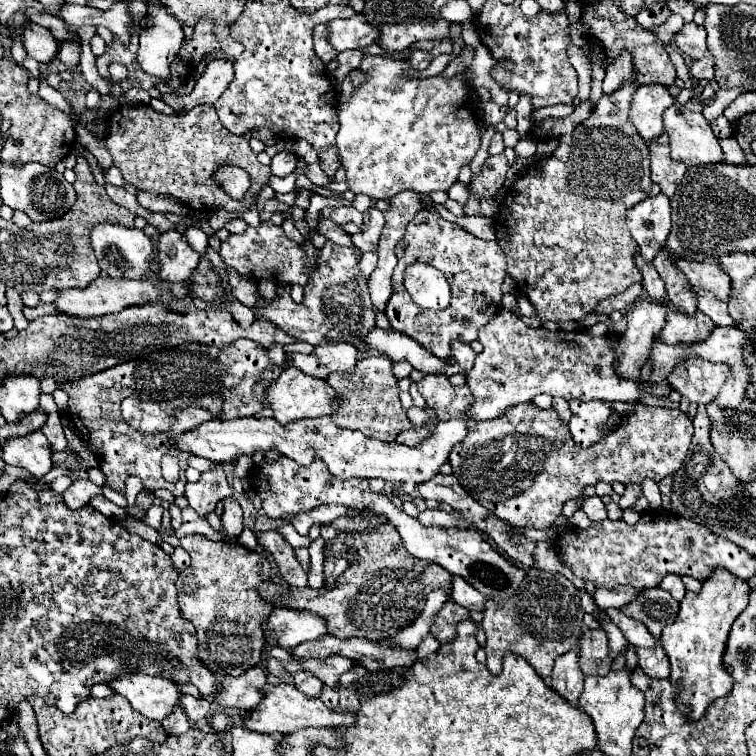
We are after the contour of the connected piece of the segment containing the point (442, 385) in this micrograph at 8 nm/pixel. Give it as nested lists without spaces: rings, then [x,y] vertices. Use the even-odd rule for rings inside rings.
[[[426,375],[418,383],[418,391],[426,399],[428,407],[436,411],[440,421],[460,417],[468,405],[472,405],[472,393],[468,385],[454,387],[444,375]]]

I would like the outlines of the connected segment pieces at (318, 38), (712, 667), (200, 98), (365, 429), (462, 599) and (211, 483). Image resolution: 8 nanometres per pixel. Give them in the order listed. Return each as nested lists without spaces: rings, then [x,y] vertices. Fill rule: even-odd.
[[[324,23],[316,25],[316,29],[314,29],[314,51],[324,65],[330,65],[330,61],[334,61],[338,55],[336,49],[332,49],[332,45],[326,39],[326,25]]]
[[[716,569],[716,573],[712,573],[712,577],[702,583],[700,593],[686,593],[676,621],[662,631],[660,645],[664,647],[672,665],[670,683],[678,691],[676,703],[688,705],[692,709],[688,721],[698,721],[704,717],[714,699],[732,691],[732,675],[724,667],[724,653],[732,621],[736,621],[736,617],[748,605],[748,593],[750,587],[746,581],[732,577],[726,569]]]
[[[214,59],[206,65],[202,77],[196,81],[196,87],[190,95],[162,95],[162,99],[174,107],[178,113],[188,111],[196,105],[214,105],[218,97],[224,93],[224,89],[234,79],[234,65],[226,59]]]
[[[364,357],[356,361],[354,371],[332,373],[326,383],[338,393],[336,411],[330,415],[330,419],[338,427],[356,429],[369,438],[380,439],[381,441],[392,442],[396,435],[404,430],[412,428],[406,409],[402,407],[398,395],[398,379],[392,373],[392,361],[388,357]]]
[[[454,577],[452,581],[452,601],[466,607],[468,611],[484,611],[486,597],[478,593],[472,585],[468,585],[462,577]]]
[[[222,467],[202,473],[200,481],[196,483],[186,483],[186,499],[200,517],[210,515],[216,509],[216,503],[230,495],[232,495],[232,487],[228,485]]]

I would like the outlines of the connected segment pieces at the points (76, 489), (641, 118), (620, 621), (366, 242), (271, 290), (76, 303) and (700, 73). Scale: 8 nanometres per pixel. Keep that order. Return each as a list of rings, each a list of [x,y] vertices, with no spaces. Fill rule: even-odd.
[[[88,477],[76,479],[68,491],[64,491],[64,501],[70,509],[80,509],[90,503],[92,497],[102,495],[102,487],[92,483]]]
[[[644,85],[636,89],[630,107],[630,117],[634,127],[646,141],[654,141],[664,133],[662,113],[672,103],[674,97],[664,85]]]
[[[608,609],[606,613],[620,627],[620,631],[624,633],[628,643],[632,643],[634,647],[646,647],[646,649],[656,647],[658,641],[650,635],[650,631],[646,629],[644,623],[640,623],[640,621],[632,619],[632,617],[626,617],[620,609]]]
[[[372,207],[366,227],[360,233],[352,235],[352,241],[360,251],[376,251],[382,229],[384,229],[384,215],[376,207]]]
[[[260,279],[257,281],[257,288],[264,299],[273,299],[276,296],[277,285],[271,281]]]
[[[98,277],[96,281],[92,281],[88,287],[84,289],[66,289],[60,293],[60,297],[54,301],[54,305],[66,313],[66,315],[76,315],[76,317],[98,317],[98,315],[108,315],[108,313],[118,313],[126,307],[132,305],[144,305],[144,303],[152,303],[160,297],[160,289],[144,279],[144,281],[128,281],[128,279],[102,279]]]
[[[706,51],[706,55],[704,55],[702,59],[692,61],[690,73],[692,73],[692,77],[696,77],[696,79],[700,79],[700,81],[702,81],[702,79],[712,81],[712,79],[714,79],[714,57],[712,57],[712,53]]]

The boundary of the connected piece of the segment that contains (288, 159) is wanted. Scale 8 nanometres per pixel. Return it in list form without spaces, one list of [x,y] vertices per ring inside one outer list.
[[[282,151],[276,157],[272,157],[270,167],[272,167],[272,175],[286,177],[296,169],[296,155],[290,151]]]

